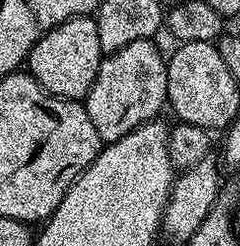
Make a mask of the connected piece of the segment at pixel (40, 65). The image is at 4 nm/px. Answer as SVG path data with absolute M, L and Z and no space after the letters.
M94 16L74 17L44 33L27 56L25 69L46 93L66 97L68 101L79 101L86 98L93 87L93 79L97 79L104 56Z

